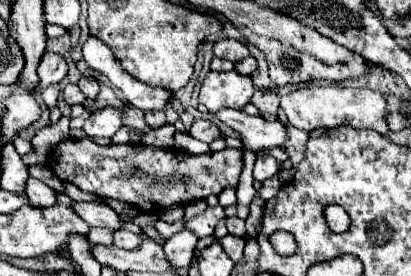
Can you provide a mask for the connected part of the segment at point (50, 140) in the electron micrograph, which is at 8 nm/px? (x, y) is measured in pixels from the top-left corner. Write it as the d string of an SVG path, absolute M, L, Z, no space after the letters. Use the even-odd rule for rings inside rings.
M61 118L57 124L49 124L43 126L41 130L35 132L31 146L33 146L33 154L25 154L23 162L29 164L45 164L49 158L49 152L55 150L55 146L63 140L69 138L69 118Z

